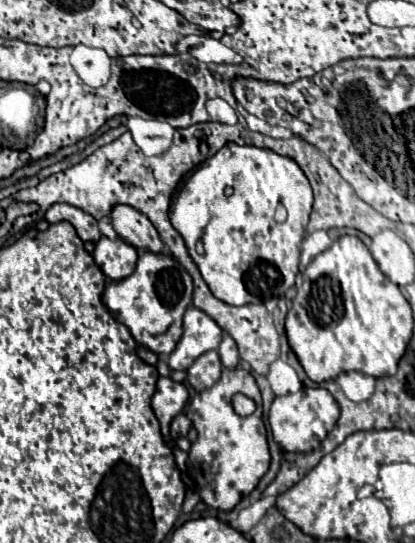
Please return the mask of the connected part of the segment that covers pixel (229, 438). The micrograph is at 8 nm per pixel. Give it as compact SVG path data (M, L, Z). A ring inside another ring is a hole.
M226 370L216 386L198 392L186 406L186 416L198 430L198 440L190 448L192 464L202 472L198 492L202 500L218 510L232 510L244 496L248 496L270 466L270 450L266 438L266 426L262 420L260 390L248 370ZM242 392L256 402L256 412L250 416L238 416L232 408L232 396Z

